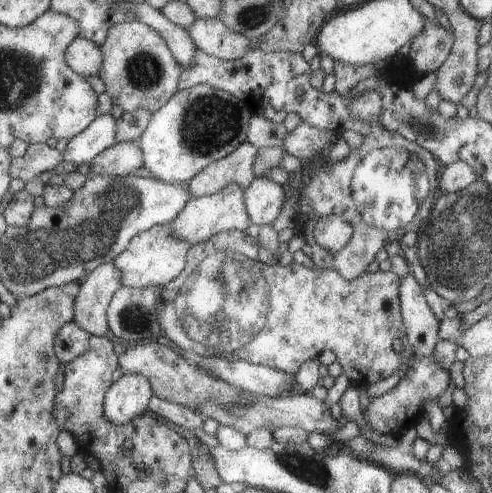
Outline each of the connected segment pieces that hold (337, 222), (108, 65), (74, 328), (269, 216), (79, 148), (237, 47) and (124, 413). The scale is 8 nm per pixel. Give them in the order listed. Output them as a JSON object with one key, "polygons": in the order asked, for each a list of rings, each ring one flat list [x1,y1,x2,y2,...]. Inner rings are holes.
{"polygons":[[[326,215,315,224,313,238,324,250,337,252,352,238,353,228,342,216]],[[143,21,121,22,114,24,106,37,106,42,101,46,103,49,103,67,100,68,98,75,102,78,108,96,112,99,112,104,120,106,124,111,144,108,150,112,159,111,166,103,170,102,172,96,179,90,180,74,183,68,180,68,179,61,171,52,170,46,161,33,156,29,150,28]],[[70,321,64,324,54,337,54,350,61,363,72,362,80,354,86,352,90,335,82,330,77,322]],[[264,177,255,178,252,184,244,189,244,204,246,204,246,210,251,222,258,224,260,227,271,224,280,214,286,196,287,190,280,183]],[[110,113,98,116,88,128,73,136,63,151,64,160,72,164,88,164,116,140,116,119]],[[200,18,188,28,188,34,198,49,215,56,220,60,240,60,252,51,251,45,255,41,240,34,232,32,222,20]],[[122,374,105,393,104,416,112,424,128,424,144,415,154,398,151,380,142,374]]]}

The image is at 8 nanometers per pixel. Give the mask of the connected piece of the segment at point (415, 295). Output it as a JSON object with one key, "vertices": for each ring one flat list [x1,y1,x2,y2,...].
{"vertices":[[412,271,400,280,400,300,402,301,403,320,407,325,408,340,415,350,415,356,432,356,438,344,441,320,432,312,426,296]]}

